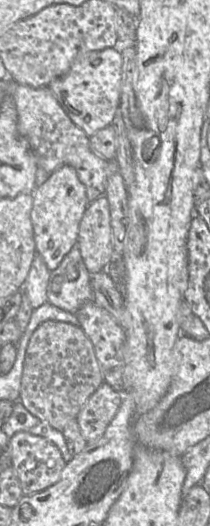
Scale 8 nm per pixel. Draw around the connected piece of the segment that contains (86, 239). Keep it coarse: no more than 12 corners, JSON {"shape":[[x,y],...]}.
{"shape":[[105,196],[88,204],[76,245],[90,274],[115,259]]}

